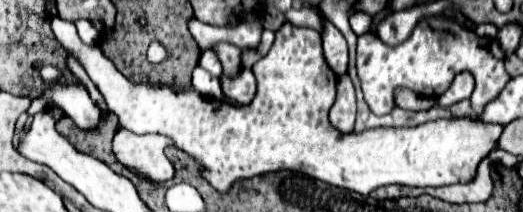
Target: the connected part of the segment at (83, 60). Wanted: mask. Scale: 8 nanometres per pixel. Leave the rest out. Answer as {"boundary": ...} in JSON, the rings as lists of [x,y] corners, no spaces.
{"boundary":[[[54,16],[52,32],[56,40],[68,50],[68,54],[72,54],[78,60],[78,64],[86,70],[90,80],[102,92],[108,108],[118,116],[118,122],[122,128],[134,134],[158,132],[158,134],[172,136],[176,148],[184,150],[186,154],[194,158],[194,162],[200,166],[202,178],[218,192],[230,190],[230,186],[238,180],[252,178],[252,176],[266,174],[266,172],[284,170],[284,168],[304,172],[316,180],[328,182],[332,186],[338,186],[350,192],[358,192],[362,196],[370,194],[372,190],[380,186],[388,186],[388,184],[400,184],[400,186],[448,186],[448,184],[458,184],[458,182],[464,184],[474,178],[474,170],[478,162],[490,150],[496,148],[498,136],[502,134],[500,124],[482,124],[478,120],[468,120],[468,118],[436,120],[436,122],[426,122],[414,128],[374,128],[362,134],[338,132],[328,122],[330,106],[336,100],[338,76],[326,64],[320,34],[304,26],[284,24],[276,32],[276,40],[270,52],[252,66],[252,72],[258,80],[258,92],[252,104],[244,108],[234,108],[230,104],[216,102],[212,98],[202,96],[198,90],[174,92],[172,88],[166,88],[166,86],[132,84],[126,76],[122,76],[116,70],[116,66],[110,62],[110,58],[102,54],[98,46],[88,46],[80,40],[74,22]]]}

